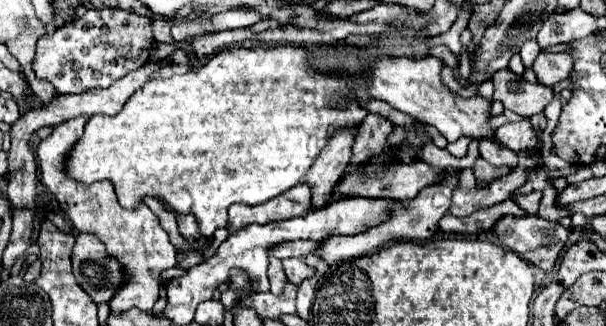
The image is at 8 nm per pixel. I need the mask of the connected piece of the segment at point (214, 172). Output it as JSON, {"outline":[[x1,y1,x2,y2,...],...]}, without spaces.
{"outline":[[293,45,255,47,255,49,243,49,243,47,223,49,223,51,215,53,215,57,211,57,205,65,187,71,185,75,147,81,143,85,143,89,139,89,125,103,125,107,113,117,101,115,101,113,91,115,91,119,85,125,85,133,81,135,81,139,71,147,71,151,65,157,65,175,69,179,75,179,75,181,81,181,81,183,85,184,109,179,113,183,113,187,115,187,119,203,123,207,129,207,129,209,137,209,137,205,141,205,145,197,153,197,165,207,165,211,171,211,175,215,193,215,197,219,199,233,203,237,211,237,215,233,215,229,227,225,229,205,233,205,233,203,259,205,259,203,265,203,271,197,277,197,279,193,291,189,293,185,301,183,307,169,313,165,313,161,317,159,319,151,325,147,325,143,333,135,333,131,337,131,341,127,355,127,365,119,368,114,367,109,357,105,357,101,353,101,353,99,333,99,333,89,329,89,329,85,325,85,327,77,331,77,331,75,325,73,323,69,315,69,315,67,307,65,305,59,303,59,303,51,299,47,293,47]]}

